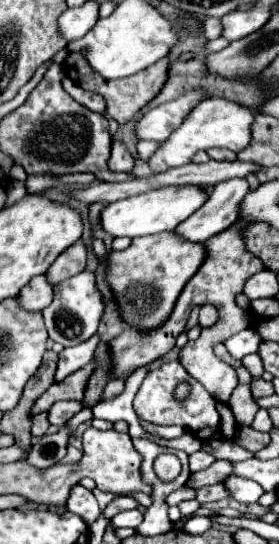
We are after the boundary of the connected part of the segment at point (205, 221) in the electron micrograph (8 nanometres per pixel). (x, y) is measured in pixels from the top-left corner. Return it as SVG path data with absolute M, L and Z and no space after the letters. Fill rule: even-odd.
M228 179L214 185L208 201L182 221L174 233L192 243L204 243L212 235L228 229L238 219L238 205L248 193L246 179Z

